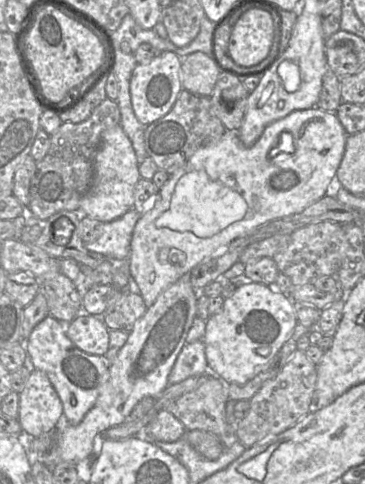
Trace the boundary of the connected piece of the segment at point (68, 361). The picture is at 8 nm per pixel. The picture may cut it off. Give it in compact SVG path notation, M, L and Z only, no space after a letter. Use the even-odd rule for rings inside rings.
M48 315L32 330L26 339L27 351L33 369L44 372L56 390L63 406L66 425L77 425L95 404L109 379L109 366L104 356L92 355L77 348L66 335L66 327Z

